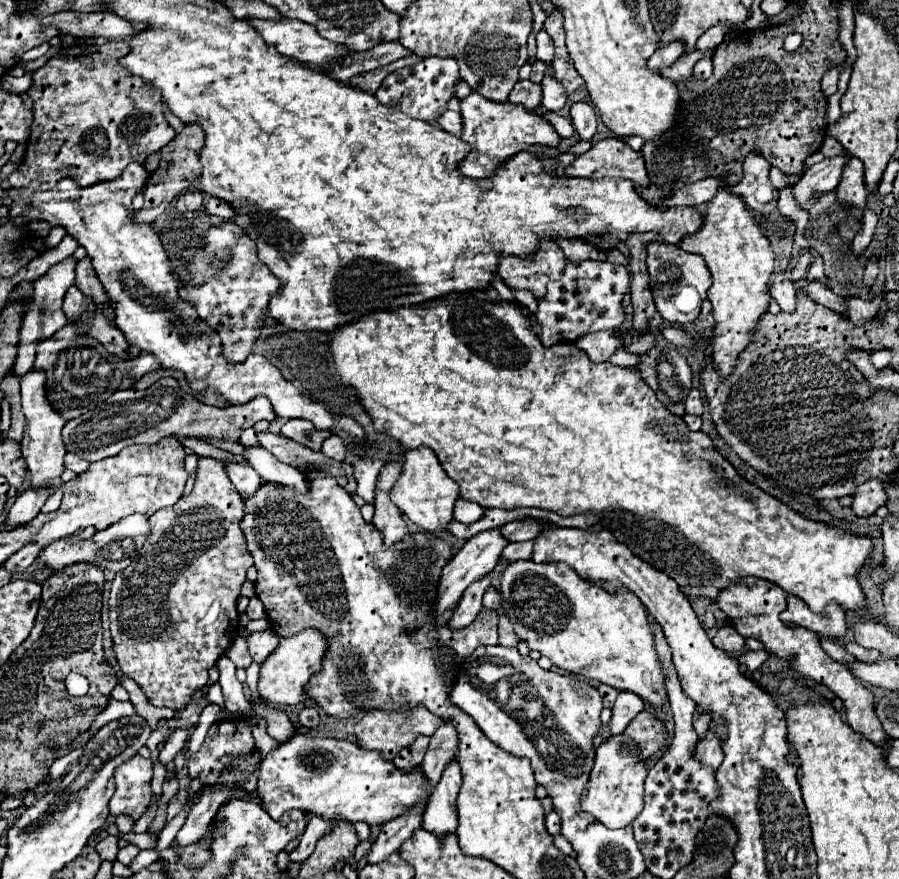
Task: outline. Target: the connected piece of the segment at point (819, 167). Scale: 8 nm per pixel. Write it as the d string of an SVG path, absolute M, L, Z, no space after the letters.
M826 157L820 163L808 167L800 177L800 181L790 187L794 193L796 205L804 207L816 195L824 195L832 191L840 181L842 167L846 161L848 161L846 157Z

